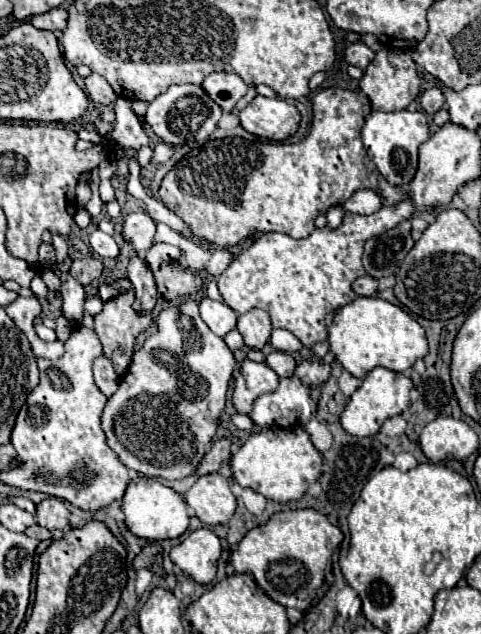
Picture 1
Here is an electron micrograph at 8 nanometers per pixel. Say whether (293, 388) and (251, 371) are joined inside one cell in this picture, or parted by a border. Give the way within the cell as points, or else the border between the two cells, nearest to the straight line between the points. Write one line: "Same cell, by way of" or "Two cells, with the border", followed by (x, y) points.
Two cells, with the border (249, 415), (252, 411), (254, 400), (262, 394), (277, 390), (279, 379)

